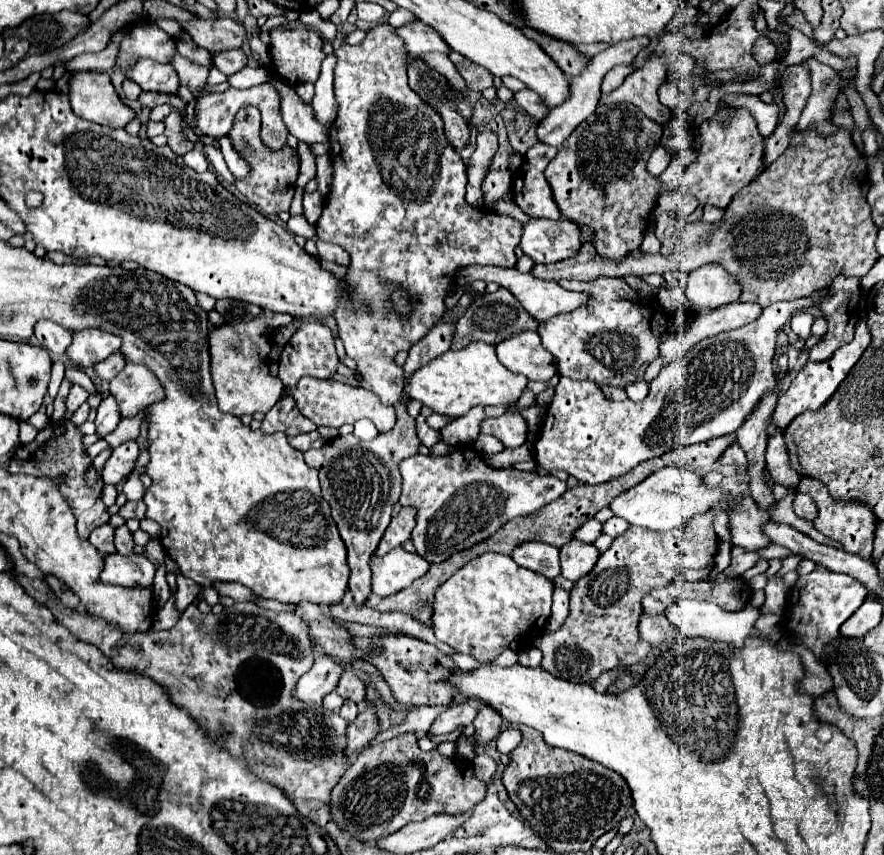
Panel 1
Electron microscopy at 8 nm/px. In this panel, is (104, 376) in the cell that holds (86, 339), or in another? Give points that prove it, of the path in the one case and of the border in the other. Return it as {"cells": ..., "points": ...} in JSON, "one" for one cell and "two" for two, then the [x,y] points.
{"cells":"two","points":[[94,367],[95,364],[98,364],[99,362],[105,360],[107,356],[110,356],[111,354],[115,354],[115,352],[120,351]]}

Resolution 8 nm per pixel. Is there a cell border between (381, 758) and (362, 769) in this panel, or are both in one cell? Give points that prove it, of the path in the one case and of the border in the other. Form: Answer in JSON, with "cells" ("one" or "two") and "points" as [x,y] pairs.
{"cells":"one","points":[[360,763]]}

